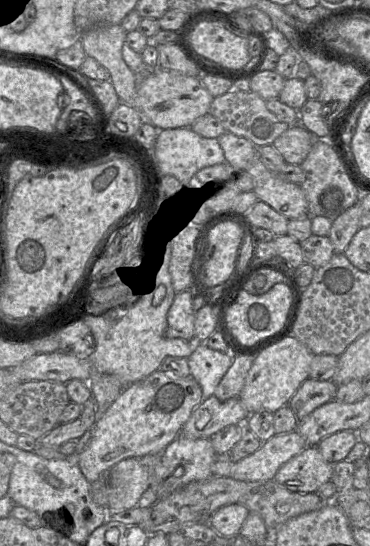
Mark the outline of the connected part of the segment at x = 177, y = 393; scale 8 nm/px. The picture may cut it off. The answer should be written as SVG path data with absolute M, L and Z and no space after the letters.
M161 370L126 386L92 427L92 437L79 455L79 468L90 482L103 479L109 469L126 458L160 454L175 440L194 409L203 401L202 389L191 376L176 377Z

